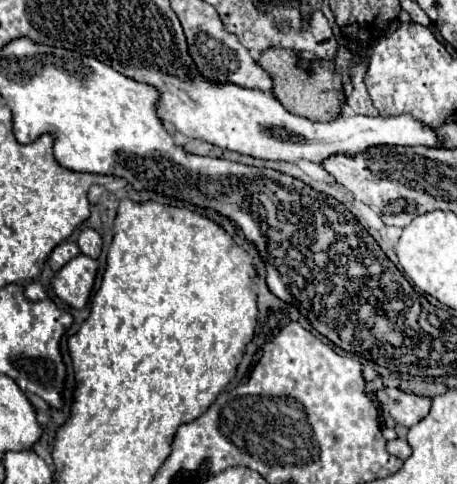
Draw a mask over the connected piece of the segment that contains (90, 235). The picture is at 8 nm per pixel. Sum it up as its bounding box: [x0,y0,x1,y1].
[76,229,102,259]

